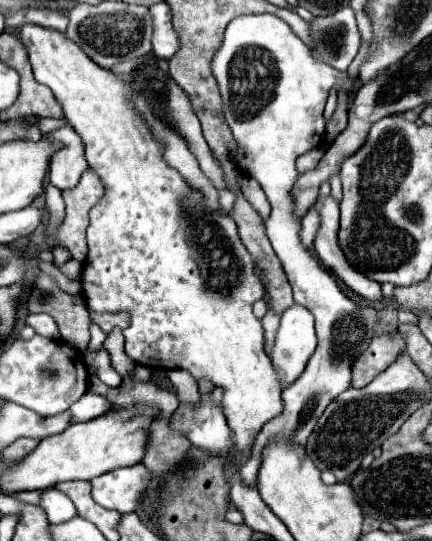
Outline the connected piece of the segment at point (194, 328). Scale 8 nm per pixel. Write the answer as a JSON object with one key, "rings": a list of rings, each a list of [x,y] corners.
{"rings":[[[21,26],[19,28],[19,38],[25,42],[27,50],[29,50],[29,60],[33,64],[33,74],[35,80],[49,86],[55,94],[55,98],[59,100],[59,104],[65,110],[65,118],[69,120],[69,124],[73,126],[73,130],[81,136],[83,146],[85,146],[85,158],[89,168],[103,180],[105,184],[105,194],[103,198],[91,208],[89,218],[91,224],[87,228],[87,242],[89,242],[89,256],[83,262],[83,270],[81,270],[81,294],[85,298],[85,304],[91,312],[127,312],[131,314],[131,324],[129,328],[123,330],[125,336],[125,352],[131,360],[135,360],[135,364],[147,366],[149,370],[173,370],[173,368],[183,368],[187,370],[195,380],[199,380],[199,376],[209,378],[215,386],[223,388],[223,414],[227,418],[227,426],[233,432],[233,440],[235,440],[235,448],[243,458],[251,456],[251,448],[253,442],[257,438],[257,434],[261,432],[261,428],[273,420],[273,416],[279,416],[283,412],[283,398],[281,398],[281,380],[275,372],[275,368],[271,366],[269,356],[263,350],[263,326],[261,322],[255,318],[253,314],[253,302],[263,298],[263,284],[255,272],[255,262],[253,256],[247,252],[247,248],[243,246],[239,234],[237,234],[237,224],[233,222],[233,218],[229,218],[229,214],[223,214],[219,210],[209,210],[205,206],[205,196],[199,190],[193,190],[193,186],[189,186],[189,182],[183,180],[183,176],[173,170],[171,166],[167,166],[163,152],[165,152],[165,144],[161,140],[157,140],[149,128],[149,124],[145,122],[145,118],[135,110],[133,106],[133,92],[129,92],[127,82],[121,76],[115,76],[111,70],[97,66],[91,58],[85,58],[85,54],[81,54],[81,48],[73,42],[69,42],[69,38],[65,38],[63,32],[57,30],[49,30],[43,26]]]}

